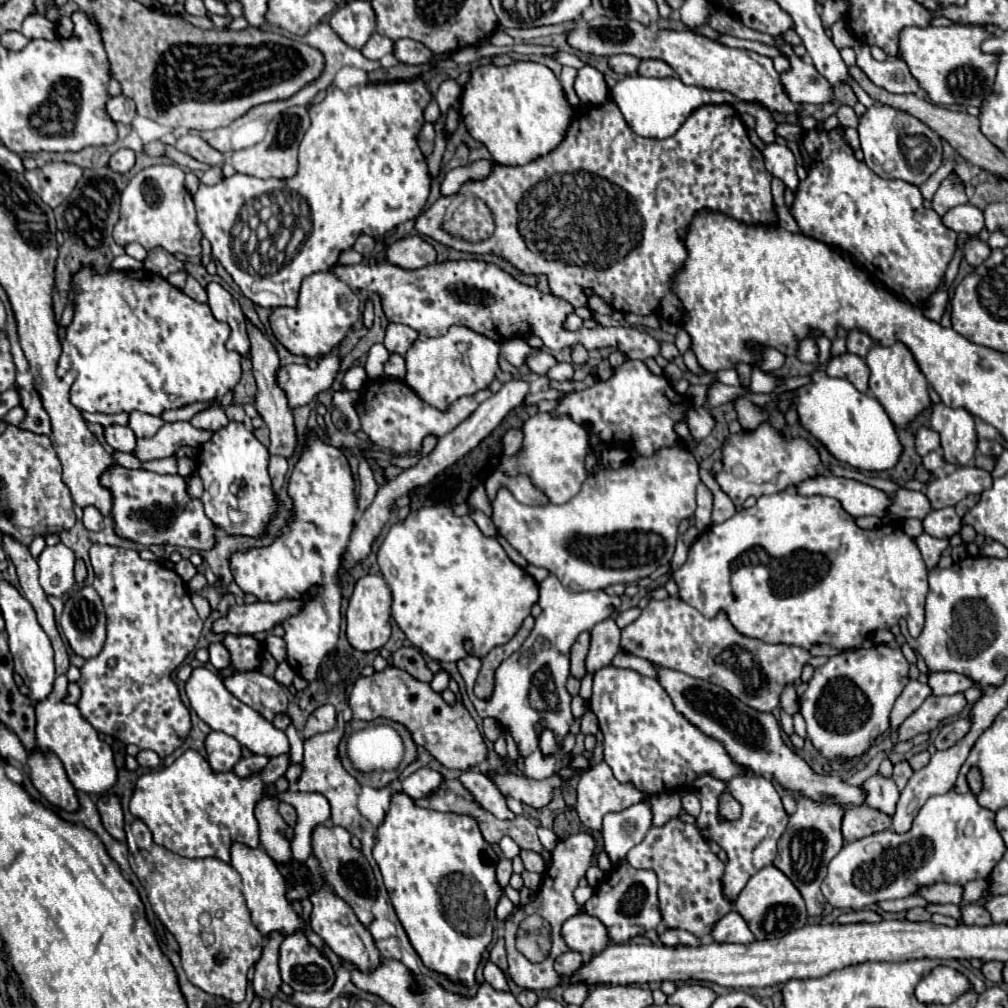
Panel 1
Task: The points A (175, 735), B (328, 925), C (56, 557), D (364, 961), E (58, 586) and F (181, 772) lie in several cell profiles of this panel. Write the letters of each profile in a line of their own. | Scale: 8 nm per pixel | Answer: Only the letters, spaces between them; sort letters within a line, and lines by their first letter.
A
B D
C E
F

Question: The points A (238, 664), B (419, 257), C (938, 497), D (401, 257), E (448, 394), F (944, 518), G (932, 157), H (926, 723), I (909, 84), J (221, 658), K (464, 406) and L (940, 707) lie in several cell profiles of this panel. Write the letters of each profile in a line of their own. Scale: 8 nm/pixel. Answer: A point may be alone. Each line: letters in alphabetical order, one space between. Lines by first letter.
A
B D
C
E
F
G
H L
I
J
K

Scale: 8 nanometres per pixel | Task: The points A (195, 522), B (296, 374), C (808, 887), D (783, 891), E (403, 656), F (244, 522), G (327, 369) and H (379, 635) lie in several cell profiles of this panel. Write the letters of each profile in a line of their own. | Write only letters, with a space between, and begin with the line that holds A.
A
B G
C
D
E
F
H

